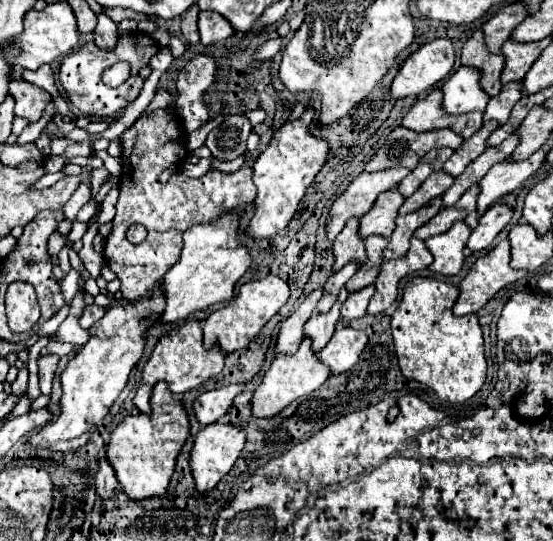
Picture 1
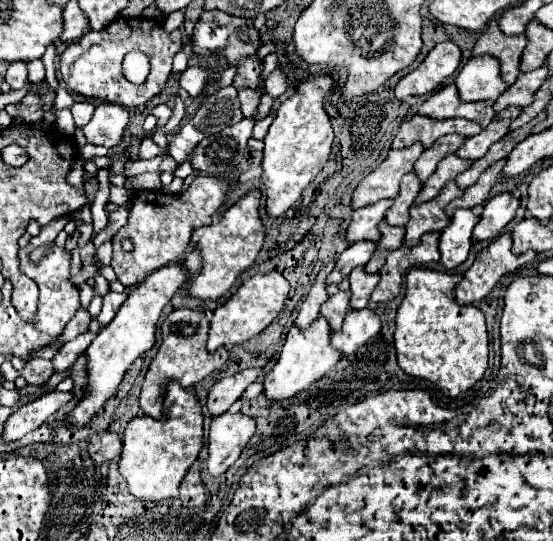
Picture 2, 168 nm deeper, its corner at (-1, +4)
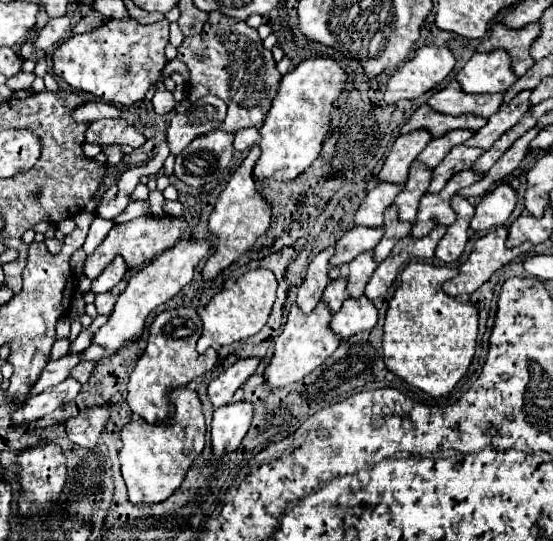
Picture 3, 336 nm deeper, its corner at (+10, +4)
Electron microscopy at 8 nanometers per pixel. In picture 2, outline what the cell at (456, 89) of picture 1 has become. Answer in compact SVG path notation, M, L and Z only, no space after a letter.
M480 55L462 67L456 87L464 101L496 101L510 85L500 77L500 61L492 55Z

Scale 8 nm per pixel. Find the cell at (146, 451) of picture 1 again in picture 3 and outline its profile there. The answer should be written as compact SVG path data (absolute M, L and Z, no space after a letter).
M179 387L171 391L171 401L175 405L173 423L149 425L143 419L131 419L119 433L123 443L119 451L121 475L131 503L165 501L183 483L187 469L205 447L205 419L197 393Z

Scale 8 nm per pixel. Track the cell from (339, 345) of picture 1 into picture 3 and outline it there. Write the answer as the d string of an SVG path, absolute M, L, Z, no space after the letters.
M363 295L357 301L347 299L339 313L331 319L331 331L339 339L349 339L361 331L369 331L377 325L377 309L375 305Z

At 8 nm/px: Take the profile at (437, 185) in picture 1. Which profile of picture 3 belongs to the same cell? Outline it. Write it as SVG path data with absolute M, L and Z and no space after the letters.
M465 145L453 147L447 153L447 157L433 169L433 179L431 179L431 185L429 185L427 193L441 191L451 175L455 175L455 173L459 173L463 169L471 169L471 165L475 163L475 159L481 153L483 153L481 149L473 149L473 147L465 147Z

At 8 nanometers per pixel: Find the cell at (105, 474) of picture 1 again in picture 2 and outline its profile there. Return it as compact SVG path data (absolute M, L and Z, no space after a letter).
M102 431L102 433L94 433L88 439L88 453L94 461L104 463L104 461L112 461L120 455L122 451L122 443L120 437L112 431Z

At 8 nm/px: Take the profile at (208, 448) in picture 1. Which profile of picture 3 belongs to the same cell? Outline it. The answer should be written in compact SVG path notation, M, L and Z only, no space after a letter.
M247 401L229 403L225 407L215 409L211 423L213 457L225 457L227 453L233 453L241 445L251 425L251 417L253 407Z

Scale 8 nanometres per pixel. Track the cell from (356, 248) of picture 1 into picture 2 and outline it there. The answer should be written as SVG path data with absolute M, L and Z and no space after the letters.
M384 199L372 205L366 205L362 209L356 209L352 213L352 221L348 227L348 243L356 243L356 241L378 241L380 239L380 231L378 231L378 223L384 219L384 213L388 211L388 207L392 207L392 199Z

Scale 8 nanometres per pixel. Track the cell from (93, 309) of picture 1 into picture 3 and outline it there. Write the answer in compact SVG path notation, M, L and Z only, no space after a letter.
M123 279L123 281L121 281L119 285L115 285L111 291L107 291L107 293L103 293L103 295L97 295L97 297L95 297L97 313L99 313L99 315L111 315L115 301L117 301L119 293L121 293L125 287L127 287L127 279Z

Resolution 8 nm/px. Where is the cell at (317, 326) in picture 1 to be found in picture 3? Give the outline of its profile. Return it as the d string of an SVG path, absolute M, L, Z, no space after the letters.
M339 277L339 279L331 281L331 283L325 287L321 301L329 305L331 313L337 313L337 311L341 309L341 303L345 301L345 297L347 297L347 293L345 293L345 277Z

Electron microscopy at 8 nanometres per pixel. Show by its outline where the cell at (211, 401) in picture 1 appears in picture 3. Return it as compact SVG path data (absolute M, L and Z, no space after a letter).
M241 359L229 369L225 369L217 379L213 379L207 387L207 397L213 407L223 407L231 403L233 393L255 373L259 359Z

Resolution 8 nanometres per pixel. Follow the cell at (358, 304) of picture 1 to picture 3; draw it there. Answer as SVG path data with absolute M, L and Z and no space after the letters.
M373 251L361 253L357 259L349 263L349 273L347 273L347 293L349 297L357 299L363 295L363 289L367 281L371 279L371 273L375 271L377 263L373 261Z

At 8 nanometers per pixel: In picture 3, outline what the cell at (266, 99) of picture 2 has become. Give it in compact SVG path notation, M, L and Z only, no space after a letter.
M211 11L203 31L199 35L185 37L177 49L177 59L189 67L191 85L189 101L197 101L203 95L217 95L227 103L227 117L221 123L223 131L239 131L243 127L259 127L269 111L269 105L277 93L279 73L271 51L263 47L261 37L253 27L241 19L225 17Z

